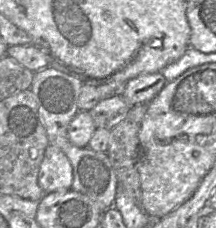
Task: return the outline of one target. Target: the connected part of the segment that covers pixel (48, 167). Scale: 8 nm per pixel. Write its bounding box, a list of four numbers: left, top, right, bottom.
[38,146,72,193]

